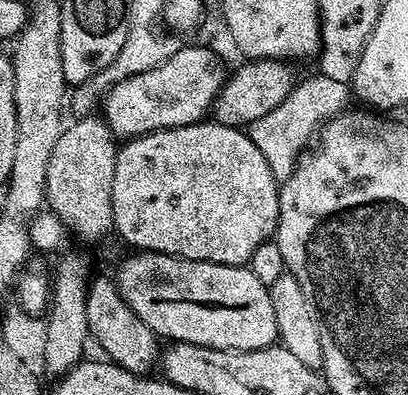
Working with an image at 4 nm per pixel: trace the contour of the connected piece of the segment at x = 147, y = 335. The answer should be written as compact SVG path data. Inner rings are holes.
M96 275L87 285L87 297L85 298L85 322L92 341L99 343L100 353L105 354L106 359L112 364L120 364L125 370L140 374L150 373L150 368L156 367L161 356L161 344L155 332L133 314L133 310L121 298L119 285L114 279Z

